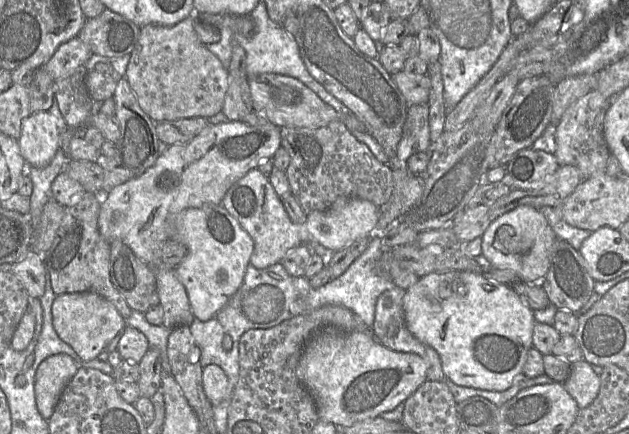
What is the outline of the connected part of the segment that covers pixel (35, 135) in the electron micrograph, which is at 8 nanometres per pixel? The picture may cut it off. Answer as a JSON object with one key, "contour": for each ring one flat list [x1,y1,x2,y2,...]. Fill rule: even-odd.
{"contour":[[48,111,30,113,22,122,17,141,27,166,45,167,59,148,60,132,55,117]]}

